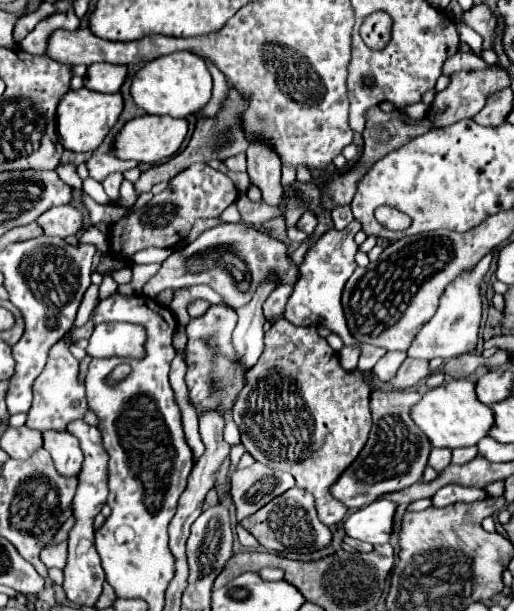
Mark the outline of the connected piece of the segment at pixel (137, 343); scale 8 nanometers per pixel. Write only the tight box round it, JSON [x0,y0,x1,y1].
[87,322,147,358]

